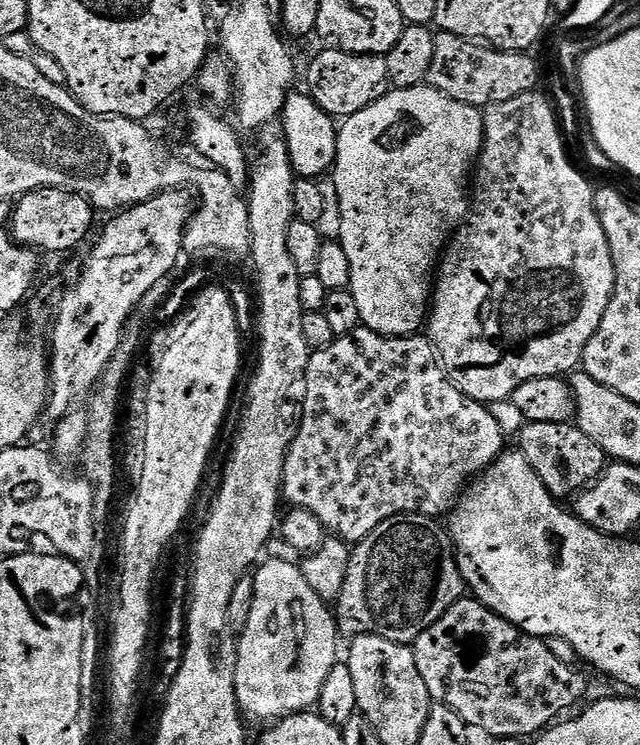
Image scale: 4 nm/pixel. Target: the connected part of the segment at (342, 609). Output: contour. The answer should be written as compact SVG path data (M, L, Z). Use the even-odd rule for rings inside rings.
M391 516L374 526L366 538L355 541L346 582L334 601L341 637L381 636L395 644L411 645L465 595L452 538L436 524L427 516Z

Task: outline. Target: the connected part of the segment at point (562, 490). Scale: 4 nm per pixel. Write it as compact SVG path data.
M558 422L525 423L518 433L518 451L524 455L526 462L534 466L534 474L542 478L546 490L557 498L575 497L585 488L595 484L604 473L606 457L598 442L586 438L575 423L559 424Z

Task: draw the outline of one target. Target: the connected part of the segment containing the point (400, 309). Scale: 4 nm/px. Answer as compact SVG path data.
M431 86L392 88L385 96L378 98L378 102L366 106L366 110L358 110L358 114L347 117L339 125L336 133L334 165L338 202L341 204L342 228L339 241L346 250L346 259L350 261L350 290L358 301L358 314L363 327L381 332L384 336L411 336L425 327L438 265L448 246L448 241L452 239L456 229L464 223L470 211L470 177L473 175L474 165L477 163L483 144L484 117L481 109L458 102Z

